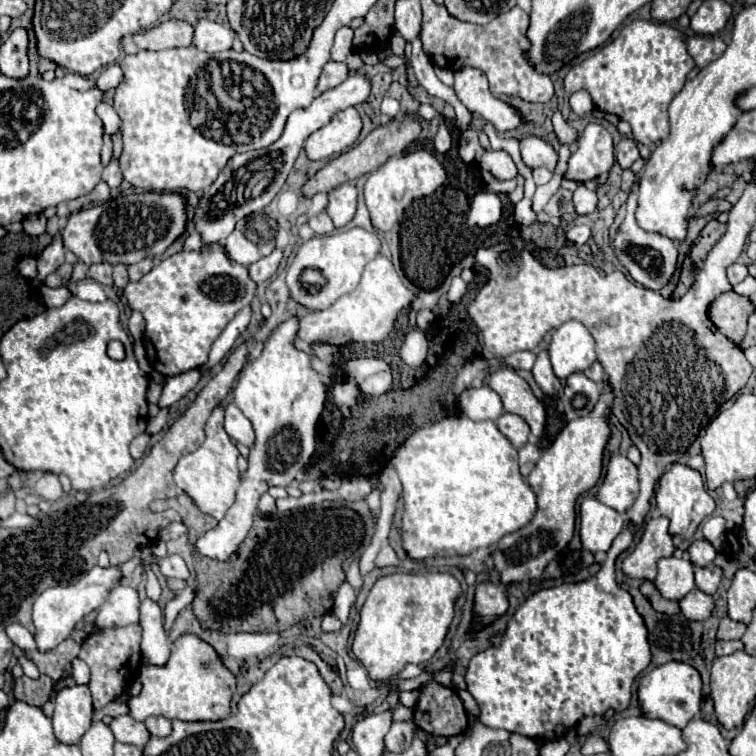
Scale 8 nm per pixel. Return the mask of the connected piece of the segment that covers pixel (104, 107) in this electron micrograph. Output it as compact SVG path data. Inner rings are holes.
M100 102L100 104L96 106L96 114L98 114L98 116L100 116L100 120L104 122L104 130L106 130L108 134L112 134L112 132L118 132L118 130L120 130L120 118L118 118L116 110L114 110L110 104Z

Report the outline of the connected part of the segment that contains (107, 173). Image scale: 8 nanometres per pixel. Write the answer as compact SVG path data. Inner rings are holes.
M110 160L110 164L104 168L102 172L102 180L110 186L110 188L118 188L122 182L122 172L118 166L118 160Z

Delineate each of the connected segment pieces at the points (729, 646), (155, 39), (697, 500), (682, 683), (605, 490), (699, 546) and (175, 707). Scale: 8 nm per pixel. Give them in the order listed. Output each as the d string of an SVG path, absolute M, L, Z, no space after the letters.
M730 640L730 642L718 642L716 644L716 656L726 656L726 654L732 654L736 650L742 650L744 644L740 640Z
M168 20L156 28L150 28L140 34L126 36L122 40L126 54L138 54L140 50L164 50L192 46L194 28L182 20Z
M672 464L664 476L660 478L658 482L658 492L656 492L656 506L658 510L662 512L662 516L666 516L670 520L670 526L668 526L668 532L672 536L678 536L682 540L690 540L696 532L696 528L700 526L700 522L710 516L716 508L714 500L708 496L706 488L704 488L704 482L702 482L702 476L684 466L684 464Z
M676 662L662 664L642 676L638 686L638 700L644 716L662 720L676 728L684 728L700 712L702 702L700 674L690 664L676 664Z
M612 452L598 500L616 512L626 512L638 496L638 468L620 452Z
M700 538L700 540L694 540L694 542L690 544L690 548L688 548L688 558L690 558L690 562L692 562L694 566L706 566L706 564L714 562L716 550L712 548L712 544L710 544L708 540Z
M184 634L172 644L172 656L164 668L142 666L138 678L142 682L142 692L128 702L130 716L136 720L146 720L148 716L164 716L170 720L178 718L184 722L194 722L224 720L230 716L236 678L228 668L224 668L214 648L194 634Z

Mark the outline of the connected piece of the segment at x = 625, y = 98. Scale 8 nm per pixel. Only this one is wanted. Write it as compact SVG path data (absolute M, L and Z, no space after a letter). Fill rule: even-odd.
M634 20L626 24L612 42L596 48L580 64L576 64L564 78L568 94L586 90L598 110L616 114L632 126L634 140L652 146L658 140L666 140L668 106L672 98L682 90L688 72L695 62L686 50L686 34L666 24Z

